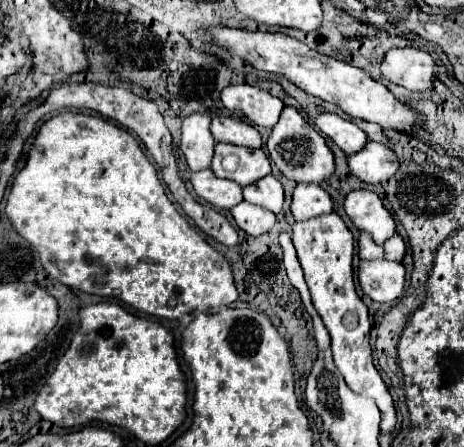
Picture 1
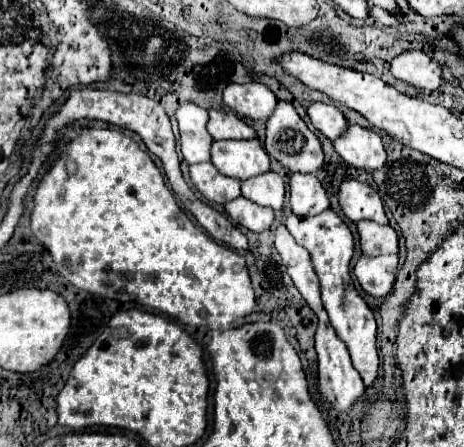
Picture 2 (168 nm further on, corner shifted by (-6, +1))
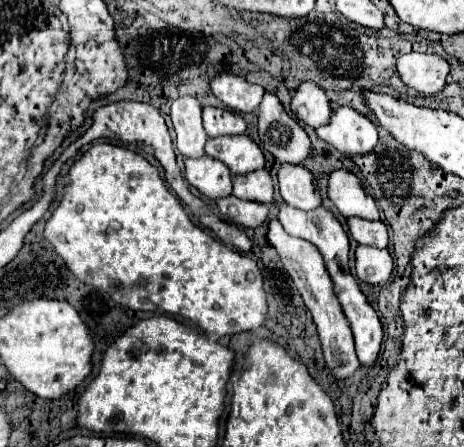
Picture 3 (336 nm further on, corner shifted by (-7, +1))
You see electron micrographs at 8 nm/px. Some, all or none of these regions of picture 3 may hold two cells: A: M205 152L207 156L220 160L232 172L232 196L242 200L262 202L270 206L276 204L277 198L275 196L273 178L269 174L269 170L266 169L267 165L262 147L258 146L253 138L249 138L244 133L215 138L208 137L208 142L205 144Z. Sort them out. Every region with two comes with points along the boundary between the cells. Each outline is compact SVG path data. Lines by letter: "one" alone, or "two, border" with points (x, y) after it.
A: two, border (265, 168), (248, 171), (232, 175)

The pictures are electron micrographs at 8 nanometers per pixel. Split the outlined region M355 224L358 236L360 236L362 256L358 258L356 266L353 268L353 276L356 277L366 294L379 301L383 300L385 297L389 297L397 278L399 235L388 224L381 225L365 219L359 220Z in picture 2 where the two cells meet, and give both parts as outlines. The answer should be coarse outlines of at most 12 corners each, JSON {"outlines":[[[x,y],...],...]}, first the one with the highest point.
{"outlines":[[[355,223],[362,254],[397,254],[399,235],[388,224]],[[362,254],[353,276],[366,294],[389,297],[397,254]]]}

